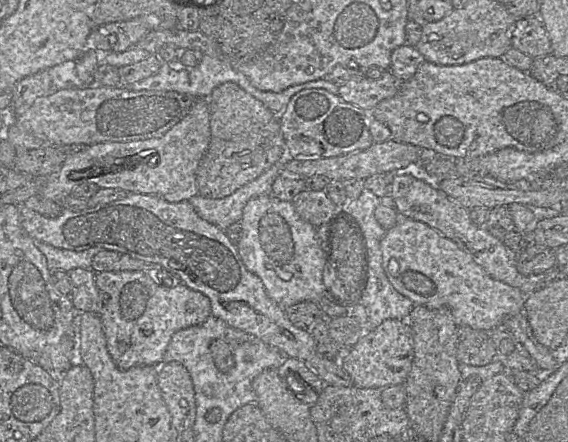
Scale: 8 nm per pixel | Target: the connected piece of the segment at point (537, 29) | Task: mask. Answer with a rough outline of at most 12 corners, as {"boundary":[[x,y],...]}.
{"boundary":[[538,16],[516,19],[511,46],[533,59],[552,53]]}

